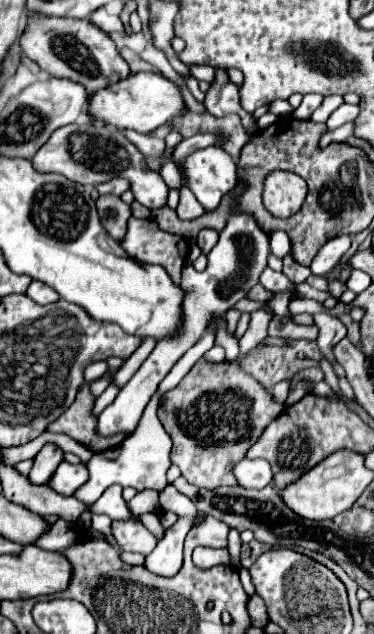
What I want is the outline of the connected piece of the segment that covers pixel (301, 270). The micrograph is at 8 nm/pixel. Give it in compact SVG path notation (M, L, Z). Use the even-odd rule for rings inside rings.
M290 252L288 256L284 256L284 274L290 278L290 282L300 284L300 282L304 282L304 280L310 276L310 268L298 264L298 262L292 258L292 252Z

